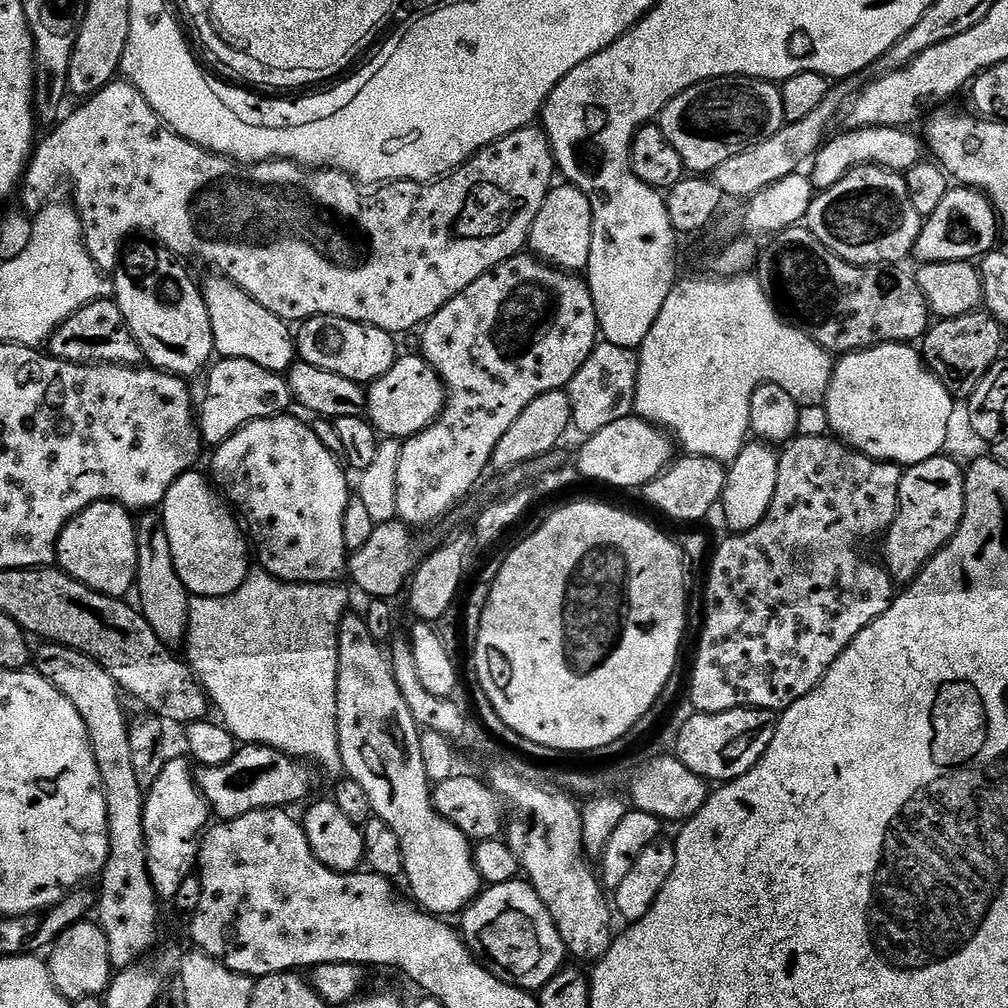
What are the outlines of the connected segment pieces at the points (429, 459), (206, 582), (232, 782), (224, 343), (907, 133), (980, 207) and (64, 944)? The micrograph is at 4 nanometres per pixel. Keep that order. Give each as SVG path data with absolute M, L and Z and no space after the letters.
M531 254L512 256L494 270L482 274L482 278L478 278L478 282L466 286L466 290L462 290L462 294L458 294L442 310L438 310L438 314L429 318L428 323L423 325L422 331L419 333L419 335L421 334L421 349L419 348L419 351L440 375L440 380L444 383L446 399L442 414L430 427L401 443L400 457L398 458L397 517L413 529L419 530L423 524L436 524L443 516L450 515L455 510L456 503L459 500L466 499L471 494L472 487L483 478L484 471L486 473L489 471L494 446L498 446L502 434L506 434L506 430L510 430L510 426L514 426L515 420L522 415L522 410L526 410L526 406L530 406L530 402L534 402L534 398L538 398L542 394L567 389L571 379L578 374L578 370L581 370L583 363L591 357L596 348L599 330L598 318L594 310L594 298L590 294L587 283L579 275L553 268L551 264L546 264L543 260L538 260Z
M200 470L182 473L166 494L162 515L174 566L189 593L193 597L228 596L236 592L248 576L250 544L233 509L225 503L205 473L204 476Z
M249 744L241 747L234 754L234 758L230 758L230 762L226 762L226 766L216 766L214 768L200 768L195 773L195 781L200 789L201 795L204 796L208 807L221 821L233 820L242 814L250 814L259 808L283 808L287 809L288 804L296 804L299 800L307 801L308 795L312 792L312 772L303 760L297 760L279 752L273 748L267 748L265 744Z
M218 274L209 277L208 281L203 281L202 291L210 314L215 351L230 360L254 362L271 372L287 373L298 356L293 329L288 329L291 327L282 318L270 314L266 306L254 302L254 298L234 282Z
M907 127L903 128L854 128L844 130L841 136L825 139L821 149L811 161L810 179L817 193L830 190L840 179L854 168L873 164L876 168L889 168L891 172L905 173L921 163L926 148Z
M949 187L938 210L930 214L920 226L918 242L912 248L911 259L917 265L938 262L972 262L997 247L998 217L987 196L974 188Z
M85 918L80 923L70 926L57 938L46 956L46 963L50 970L50 978L54 986L69 1002L75 1002L91 996L100 998L108 990L108 983L112 981L114 969L108 939L99 923Z

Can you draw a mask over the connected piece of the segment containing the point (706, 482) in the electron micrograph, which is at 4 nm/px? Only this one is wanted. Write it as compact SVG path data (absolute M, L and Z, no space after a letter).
M687 454L673 459L660 476L645 484L642 489L644 500L652 508L657 508L664 516L672 520L681 520L684 526L692 526L695 520L704 520L711 508L715 509L724 492L727 467L721 461L705 456L689 456Z

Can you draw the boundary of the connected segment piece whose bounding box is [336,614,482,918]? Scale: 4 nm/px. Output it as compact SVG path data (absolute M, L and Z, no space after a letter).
M345 614L338 626L338 678L336 701L338 702L338 738L340 753L347 779L358 782L370 797L375 819L386 822L402 846L404 863L403 879L408 880L411 899L425 912L437 918L452 918L480 895L482 881L472 863L473 845L467 836L446 822L432 805L433 785L426 778L426 766L422 763L421 729L417 727L392 673L391 659L382 645L370 634L363 615Z

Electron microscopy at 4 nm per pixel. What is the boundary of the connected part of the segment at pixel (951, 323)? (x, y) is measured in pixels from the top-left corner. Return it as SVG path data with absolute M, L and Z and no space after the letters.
M983 310L967 312L964 316L959 316L953 320L937 319L922 337L922 345L924 344L924 348L922 347L924 363L927 364L928 369L932 371L941 382L949 386L960 384L960 388L964 391L964 394L970 394L976 389L984 373L987 372L997 360L1001 359L1002 352L1000 352L1000 347L1004 344L1004 336L1000 331L1002 331L1000 321L994 319Z

